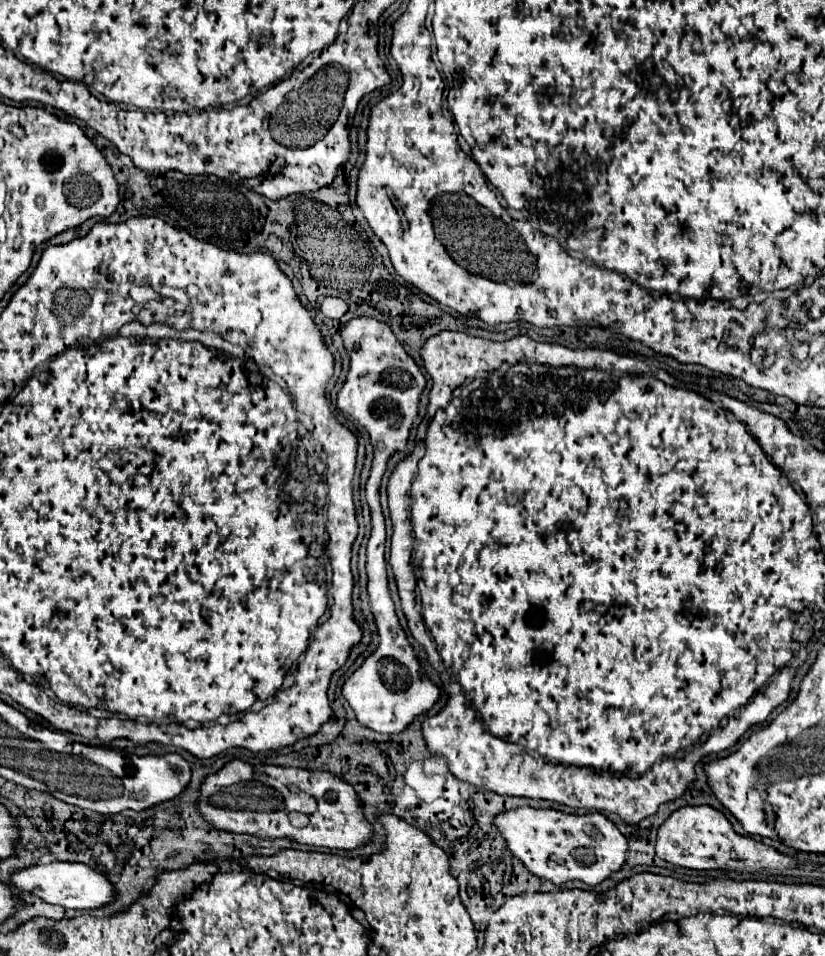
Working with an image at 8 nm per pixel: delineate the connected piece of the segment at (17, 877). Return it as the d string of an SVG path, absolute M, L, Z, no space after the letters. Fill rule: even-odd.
M50 862L50 864L36 864L32 868L20 870L12 874L12 882L22 892L34 892L48 904L58 904L72 910L92 910L102 908L106 904L114 902L116 888L114 884L98 870L86 866L86 864L74 864L74 862Z

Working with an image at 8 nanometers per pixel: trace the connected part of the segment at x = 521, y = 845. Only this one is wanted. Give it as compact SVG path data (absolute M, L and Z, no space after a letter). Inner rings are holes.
M518 808L498 816L496 824L500 824L500 832L506 838L510 852L520 858L534 876L558 886L568 880L580 880L588 886L596 886L618 872L626 862L626 836L600 812L578 816L556 810Z

